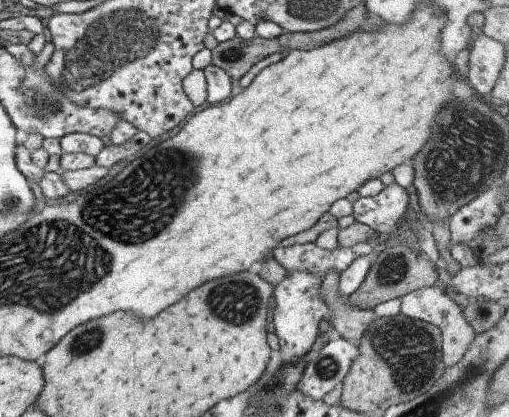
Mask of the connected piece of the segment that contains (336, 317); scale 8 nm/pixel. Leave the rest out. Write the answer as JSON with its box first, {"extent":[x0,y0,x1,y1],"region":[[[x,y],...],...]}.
{"extent":[321,271,376,341],"region":[[[329,271],[322,276],[321,297],[329,307],[329,317],[325,319],[333,324],[341,338],[347,341],[357,341],[363,337],[369,323],[376,319],[372,308],[361,309],[349,305],[348,297],[341,297],[339,293],[339,271]]]}

